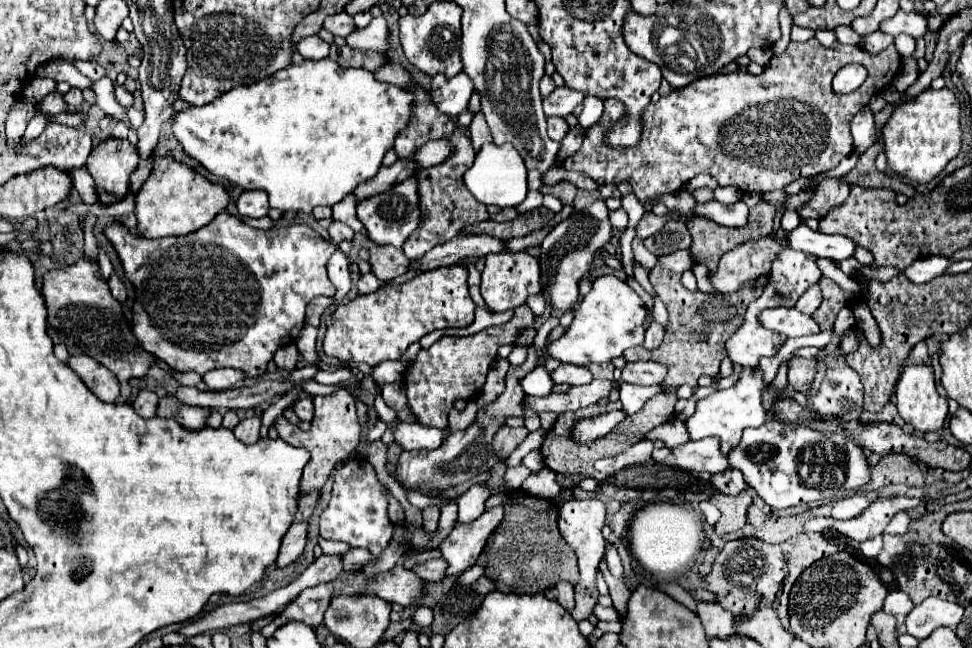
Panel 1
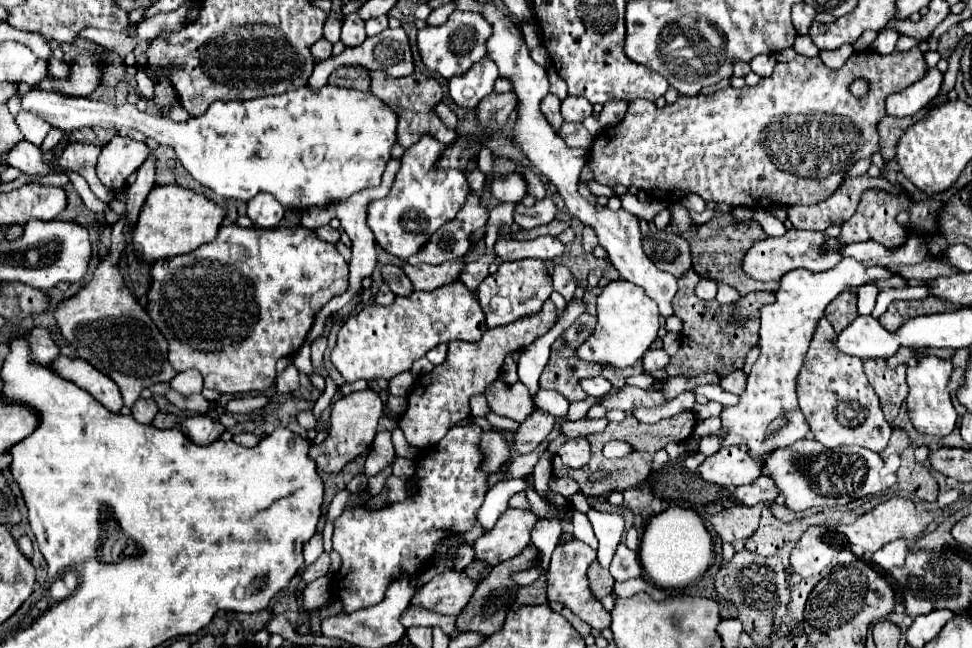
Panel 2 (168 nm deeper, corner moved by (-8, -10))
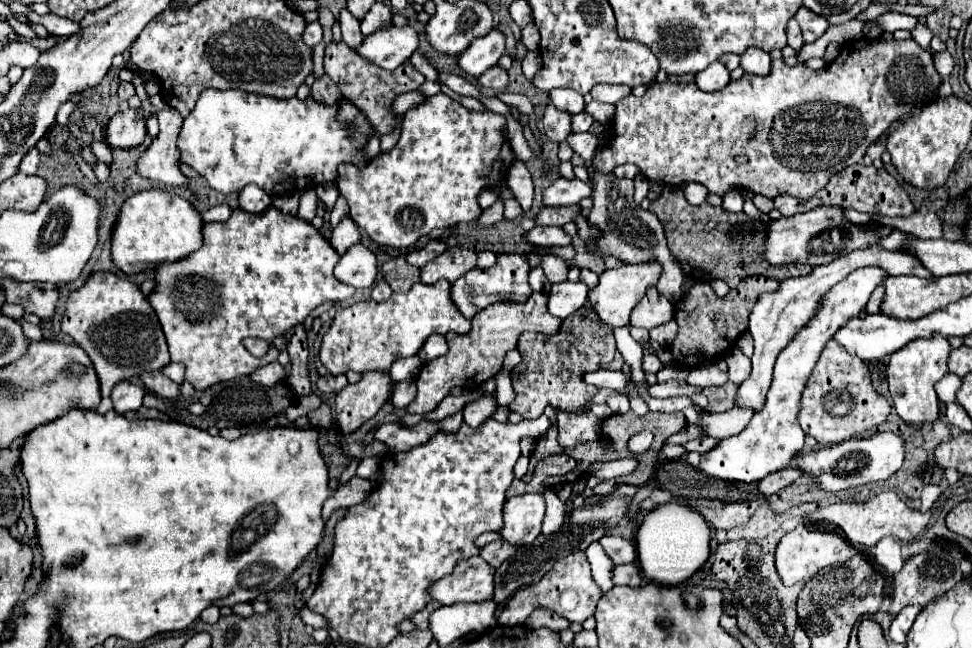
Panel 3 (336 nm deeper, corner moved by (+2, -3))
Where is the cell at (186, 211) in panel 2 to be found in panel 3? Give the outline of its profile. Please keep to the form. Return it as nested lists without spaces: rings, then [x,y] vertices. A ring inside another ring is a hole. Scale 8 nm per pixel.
[[[150,189],[124,201],[112,233],[112,261],[126,275],[188,257],[202,247],[202,217],[180,195]]]

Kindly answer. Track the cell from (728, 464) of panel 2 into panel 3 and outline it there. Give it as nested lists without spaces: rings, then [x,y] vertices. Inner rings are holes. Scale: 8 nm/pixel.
[[[862,267],[858,271],[852,271],[842,283],[838,283],[836,287],[830,289],[830,293],[826,293],[826,299],[822,301],[822,311],[818,311],[818,315],[814,315],[814,319],[810,319],[808,325],[802,327],[796,333],[796,337],[778,355],[772,387],[766,395],[764,407],[754,413],[754,417],[750,419],[748,427],[742,433],[722,439],[712,451],[702,455],[700,469],[704,473],[726,481],[758,483],[766,475],[792,465],[796,455],[802,453],[804,449],[806,435],[798,423],[798,413],[800,413],[802,391],[806,389],[808,377],[826,343],[834,337],[834,333],[840,327],[844,327],[852,317],[856,317],[866,307],[872,291],[886,277],[888,273],[882,267]]]

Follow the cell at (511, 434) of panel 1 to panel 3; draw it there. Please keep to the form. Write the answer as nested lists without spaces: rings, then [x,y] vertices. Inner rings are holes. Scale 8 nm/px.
[[[582,307],[562,321],[558,335],[522,333],[518,351],[522,355],[522,363],[510,371],[516,399],[508,407],[524,419],[536,419],[544,413],[546,405],[552,403],[562,403],[562,411],[578,411],[584,407],[598,393],[598,387],[584,383],[584,373],[598,371],[604,363],[610,363],[616,353],[616,341],[612,327],[602,323],[596,315],[592,317],[590,309]],[[524,341],[542,341],[538,345],[542,345],[544,351],[528,355],[524,351]]]

